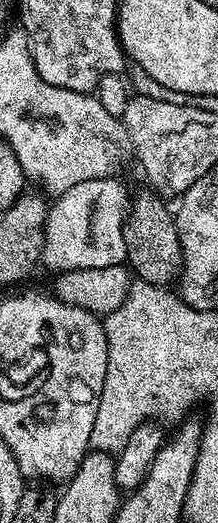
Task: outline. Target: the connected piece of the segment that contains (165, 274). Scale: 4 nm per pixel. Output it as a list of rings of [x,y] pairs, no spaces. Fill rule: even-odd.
[[[155,192],[140,193],[131,198],[124,222],[124,238],[128,248],[127,264],[137,278],[151,285],[168,287],[179,278],[184,260],[173,214],[168,213],[165,198]]]

